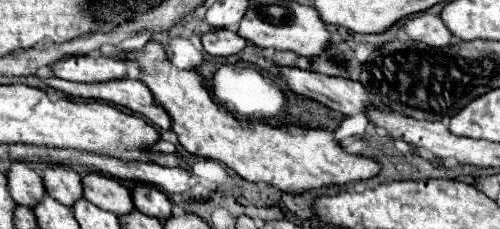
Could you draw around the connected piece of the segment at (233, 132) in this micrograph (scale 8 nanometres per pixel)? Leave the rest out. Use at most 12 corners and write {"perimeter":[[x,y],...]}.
{"perimeter":[[159,42],[129,56],[191,154],[299,196],[375,178],[323,126],[213,102]]}

